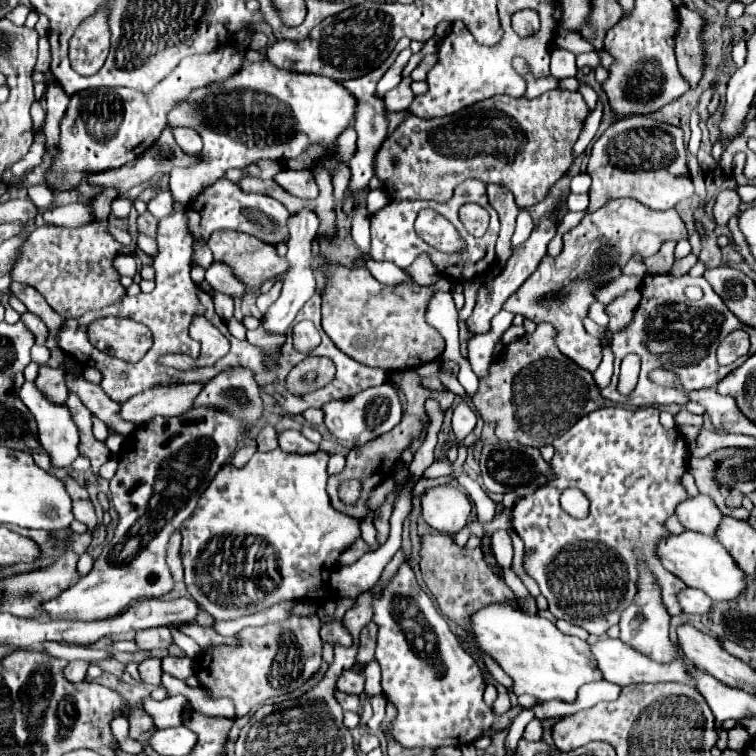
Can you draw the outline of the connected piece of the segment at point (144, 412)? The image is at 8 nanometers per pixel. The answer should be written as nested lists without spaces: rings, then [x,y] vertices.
[[[167,384],[149,388],[121,404],[121,418],[133,424],[147,424],[155,416],[179,416],[195,406],[201,388],[203,384]]]

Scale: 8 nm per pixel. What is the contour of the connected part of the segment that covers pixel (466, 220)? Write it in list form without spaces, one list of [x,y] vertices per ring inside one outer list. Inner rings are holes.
[[[465,204],[459,210],[459,220],[467,228],[467,232],[475,237],[481,237],[487,230],[489,214],[478,204]]]

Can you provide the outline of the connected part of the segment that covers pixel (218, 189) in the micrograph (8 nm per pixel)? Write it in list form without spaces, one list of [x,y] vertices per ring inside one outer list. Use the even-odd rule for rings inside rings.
[[[225,178],[207,186],[199,194],[199,198],[193,198],[189,202],[185,214],[187,214],[189,232],[193,236],[193,260],[197,266],[201,266],[205,270],[211,266],[213,256],[211,256],[209,248],[201,246],[199,242],[207,242],[207,238],[211,236],[213,230],[223,230],[223,228],[243,230],[269,244],[277,244],[277,242],[283,242],[289,238],[289,232],[287,232],[289,210],[279,200],[265,196],[265,194],[257,194],[257,192],[243,192],[237,184],[233,184]]]

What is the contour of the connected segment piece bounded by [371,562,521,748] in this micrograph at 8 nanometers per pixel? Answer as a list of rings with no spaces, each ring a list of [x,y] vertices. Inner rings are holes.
[[[401,564],[397,574],[383,586],[383,590],[373,598],[373,622],[377,624],[377,650],[375,658],[381,666],[381,686],[387,700],[393,700],[397,708],[397,720],[391,724],[391,736],[403,748],[441,748],[441,746],[463,746],[481,736],[493,736],[503,730],[513,718],[521,712],[521,706],[505,712],[503,716],[495,716],[489,706],[483,702],[485,680],[477,662],[459,646],[457,638],[449,630],[447,620],[439,614],[433,600],[423,592],[417,584],[413,570],[409,564]]]

